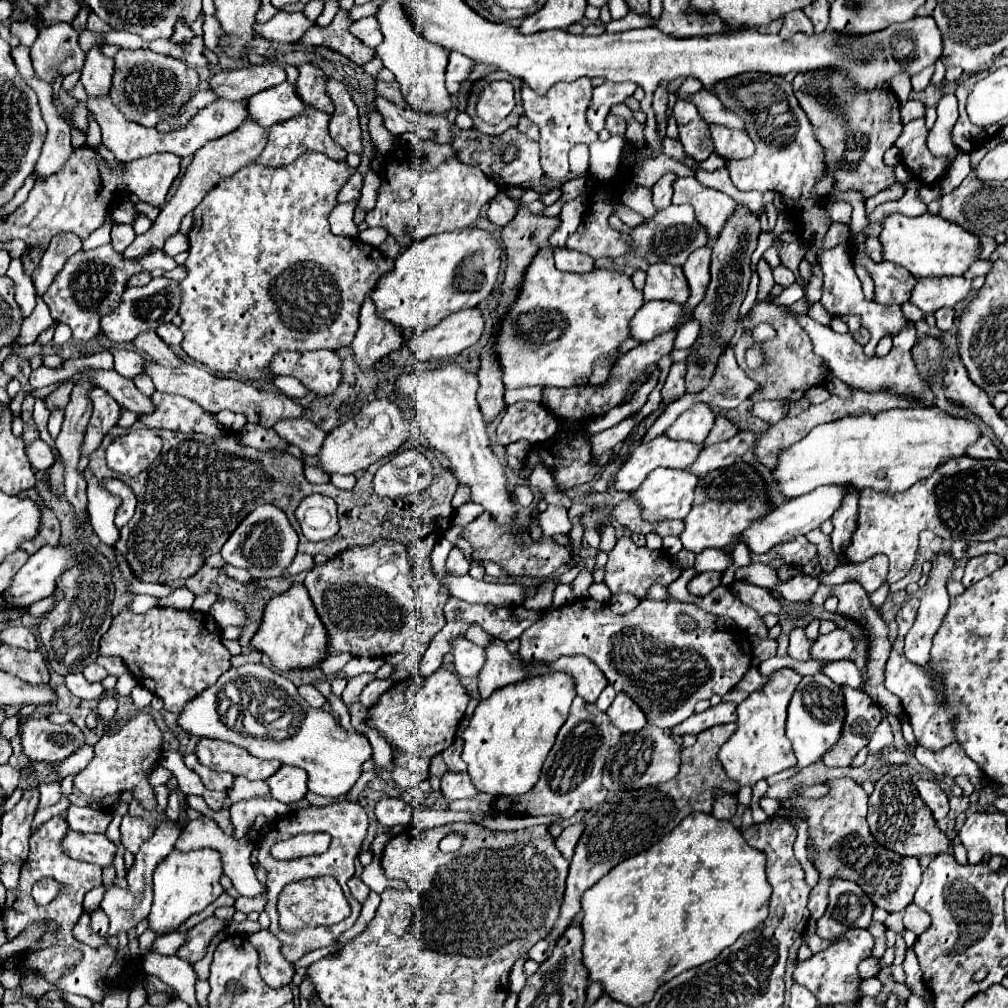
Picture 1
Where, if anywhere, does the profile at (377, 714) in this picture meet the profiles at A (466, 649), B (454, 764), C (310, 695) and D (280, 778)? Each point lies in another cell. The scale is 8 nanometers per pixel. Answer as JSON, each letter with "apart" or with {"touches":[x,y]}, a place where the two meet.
{"A":{"touches":[456,672]},"B":{"touches":[448,747]},"C":"apart","D":"apart"}

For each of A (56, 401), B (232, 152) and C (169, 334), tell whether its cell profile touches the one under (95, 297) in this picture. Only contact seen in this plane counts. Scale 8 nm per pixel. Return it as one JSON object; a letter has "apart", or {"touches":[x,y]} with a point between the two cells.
{"A":"apart","B":{"touches":[141,254]},"C":"apart"}

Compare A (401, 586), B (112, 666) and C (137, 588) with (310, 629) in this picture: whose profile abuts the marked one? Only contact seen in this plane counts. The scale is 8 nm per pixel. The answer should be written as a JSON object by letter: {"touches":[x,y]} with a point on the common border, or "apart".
{"A":{"touches":[318,616]},"B":"apart","C":"apart"}

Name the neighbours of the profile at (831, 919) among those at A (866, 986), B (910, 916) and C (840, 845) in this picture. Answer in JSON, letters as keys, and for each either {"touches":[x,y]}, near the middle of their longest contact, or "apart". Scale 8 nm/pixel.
{"A":"apart","B":"apart","C":{"touches":[845,880]}}

